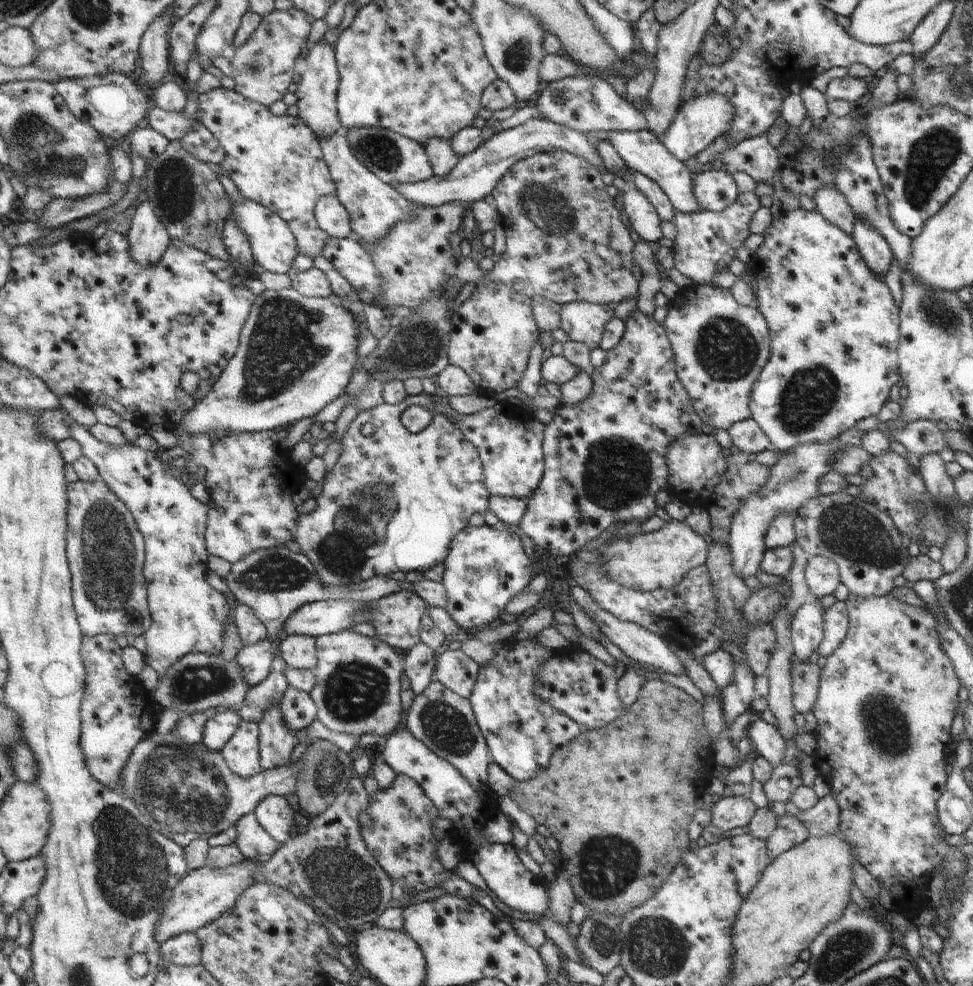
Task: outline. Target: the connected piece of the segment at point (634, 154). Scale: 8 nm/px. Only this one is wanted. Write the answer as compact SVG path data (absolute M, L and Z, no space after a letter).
M609 132L605 140L617 150L617 154L625 162L627 170L639 172L639 174L651 178L661 188L661 192L667 196L667 200L671 202L675 212L689 216L689 214L697 214L703 210L693 196L693 176L689 174L685 164L675 160L675 156L671 156L661 146L661 142L655 138L653 132Z

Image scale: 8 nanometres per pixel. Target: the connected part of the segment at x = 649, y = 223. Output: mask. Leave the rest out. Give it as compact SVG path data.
M627 186L627 190L621 194L621 200L623 214L629 218L629 224L641 242L659 242L663 238L659 230L661 220L643 192L639 192L635 186Z

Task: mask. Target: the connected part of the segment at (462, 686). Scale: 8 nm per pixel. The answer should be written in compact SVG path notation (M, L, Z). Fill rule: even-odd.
M461 648L447 650L445 654L437 656L437 682L443 682L447 688L457 692L463 698L471 698L481 674L481 664L477 664L471 656L467 656Z

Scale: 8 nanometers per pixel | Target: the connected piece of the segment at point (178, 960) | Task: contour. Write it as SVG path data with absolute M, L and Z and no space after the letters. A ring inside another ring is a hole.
M181 934L165 944L161 944L161 954L165 964L175 964L183 968L195 968L203 964L203 940L197 934Z

